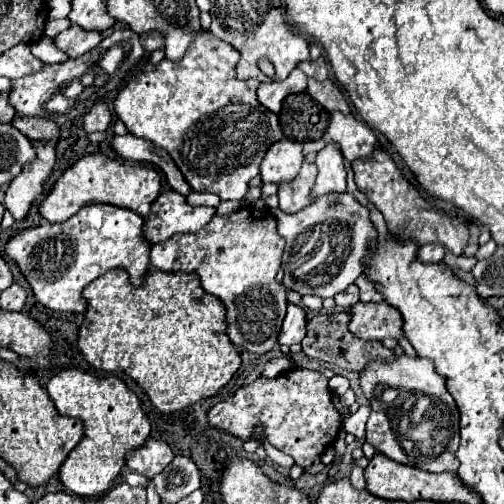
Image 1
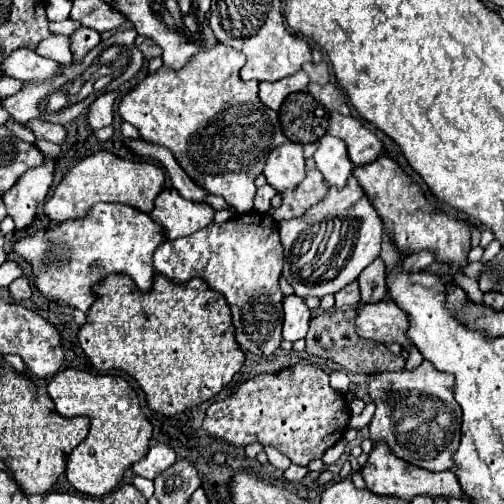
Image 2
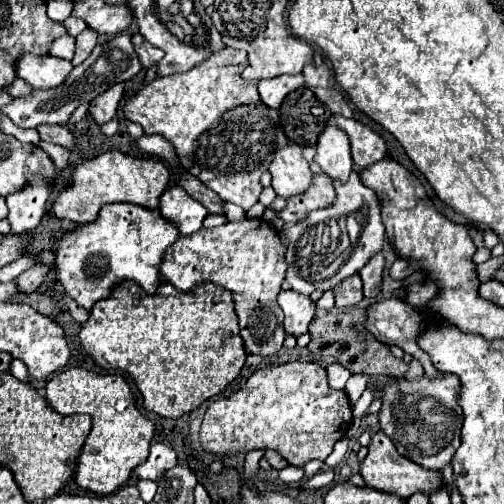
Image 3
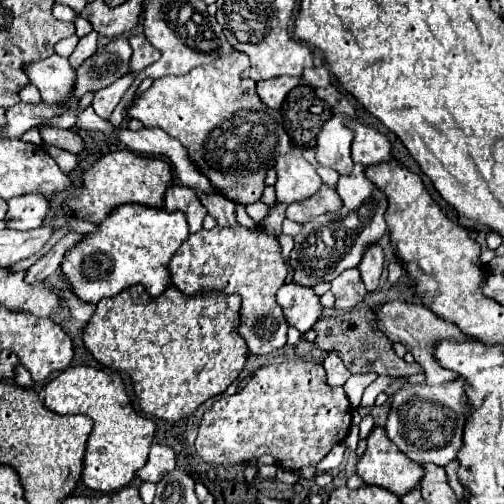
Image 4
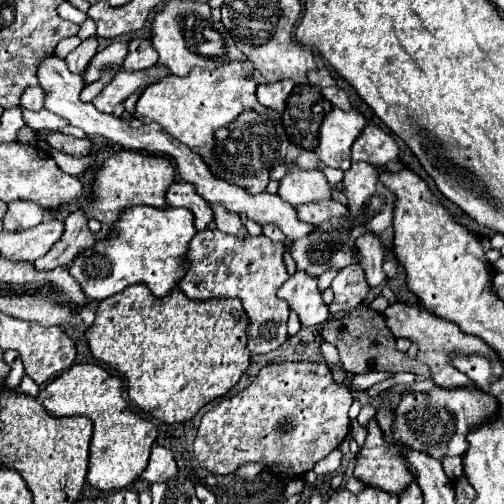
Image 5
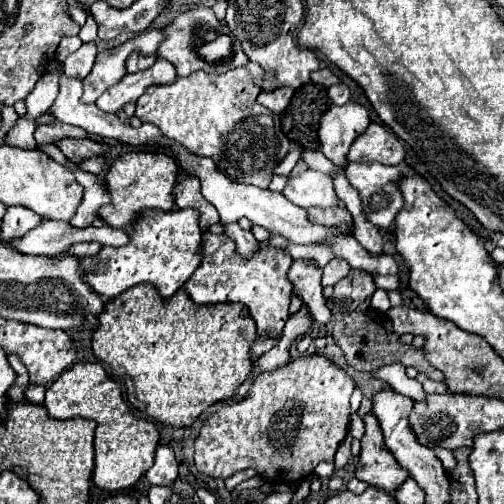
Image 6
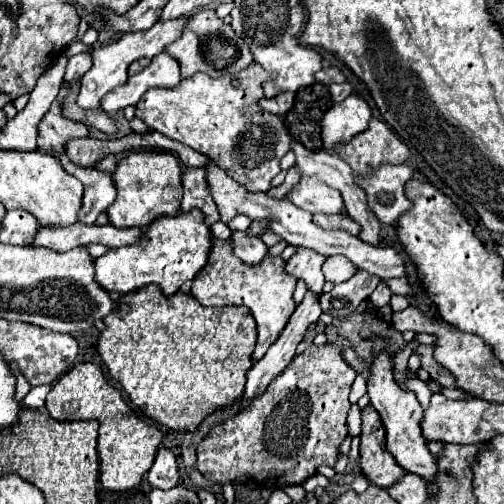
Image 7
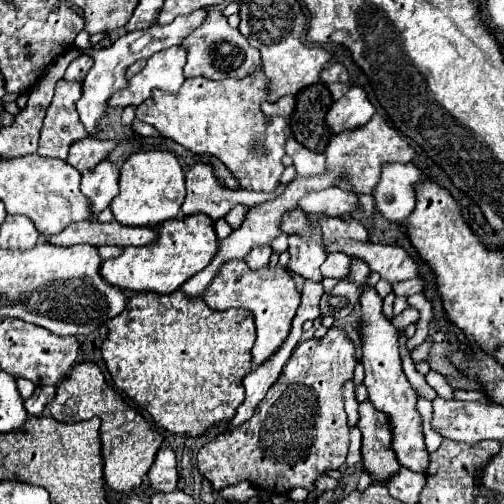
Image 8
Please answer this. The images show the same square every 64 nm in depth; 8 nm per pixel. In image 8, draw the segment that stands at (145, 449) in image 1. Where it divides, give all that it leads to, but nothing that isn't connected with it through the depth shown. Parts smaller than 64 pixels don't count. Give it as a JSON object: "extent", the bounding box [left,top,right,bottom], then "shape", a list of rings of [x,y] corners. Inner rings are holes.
{"extent":[148,446,178,492],"shape":[[[162,446],[156,454],[156,460],[148,472],[150,484],[156,492],[172,492],[178,484],[178,470],[176,470],[176,454],[170,446]]]}

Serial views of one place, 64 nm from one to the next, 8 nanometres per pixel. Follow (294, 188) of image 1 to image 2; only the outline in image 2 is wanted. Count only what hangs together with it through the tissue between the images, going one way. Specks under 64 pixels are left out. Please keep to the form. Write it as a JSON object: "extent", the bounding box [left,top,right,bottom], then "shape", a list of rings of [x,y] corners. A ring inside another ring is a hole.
{"extent":[266,170,328,222],"shape":[[[306,170],[306,180],[300,184],[300,188],[292,190],[292,192],[284,192],[282,194],[282,206],[276,210],[266,212],[270,218],[274,218],[276,222],[286,220],[286,218],[294,218],[294,216],[302,216],[306,210],[310,210],[312,206],[316,206],[326,194],[328,194],[328,184],[324,182],[324,176],[320,170]]]}

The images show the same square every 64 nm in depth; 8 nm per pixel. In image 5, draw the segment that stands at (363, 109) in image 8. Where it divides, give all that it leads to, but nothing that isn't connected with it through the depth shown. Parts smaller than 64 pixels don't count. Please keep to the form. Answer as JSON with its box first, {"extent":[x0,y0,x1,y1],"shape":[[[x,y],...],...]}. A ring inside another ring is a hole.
{"extent":[316,108,366,170],"shape":[[[332,108],[319,129],[319,145],[316,153],[326,166],[348,170],[350,168],[350,146],[366,126],[366,118],[358,110]]]}

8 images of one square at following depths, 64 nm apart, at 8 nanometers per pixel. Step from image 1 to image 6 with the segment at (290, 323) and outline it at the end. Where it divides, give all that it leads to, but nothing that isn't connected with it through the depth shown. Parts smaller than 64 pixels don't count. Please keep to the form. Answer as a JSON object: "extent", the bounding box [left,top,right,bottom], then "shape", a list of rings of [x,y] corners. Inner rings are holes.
{"extent":[288,260,332,324],"shape":[[[294,260],[288,270],[288,280],[294,284],[294,294],[302,296],[302,302],[310,308],[318,324],[328,324],[332,312],[324,304],[322,296],[322,270],[314,260]]]}

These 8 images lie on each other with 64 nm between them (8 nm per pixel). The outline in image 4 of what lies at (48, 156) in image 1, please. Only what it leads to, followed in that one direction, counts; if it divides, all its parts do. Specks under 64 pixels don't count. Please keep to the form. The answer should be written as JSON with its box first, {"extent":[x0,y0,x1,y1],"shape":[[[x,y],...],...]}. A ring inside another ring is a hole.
{"extent":[4,196,48,230],"shape":[[[20,196],[8,200],[8,214],[4,218],[6,226],[12,230],[32,230],[42,226],[48,210],[48,200],[42,196]]]}

